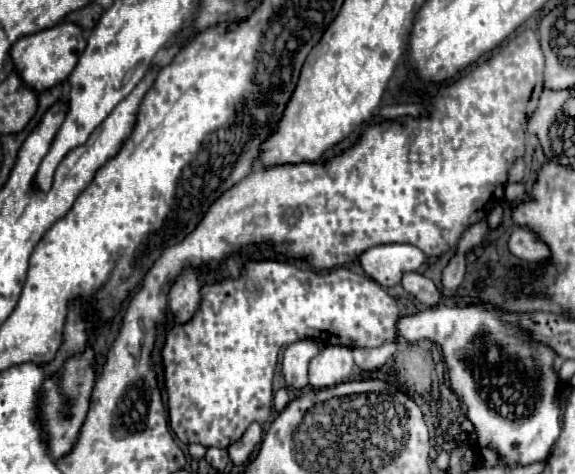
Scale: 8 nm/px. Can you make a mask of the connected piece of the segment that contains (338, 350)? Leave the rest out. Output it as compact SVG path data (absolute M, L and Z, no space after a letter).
M326 346L308 366L308 384L314 390L346 382L354 368L352 350L344 346Z

